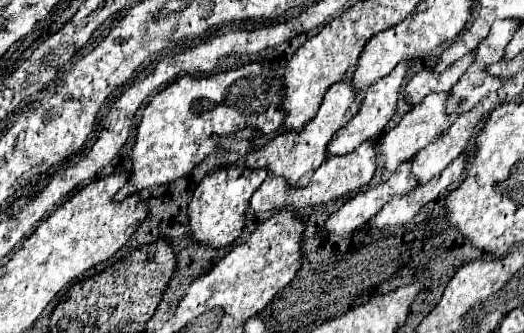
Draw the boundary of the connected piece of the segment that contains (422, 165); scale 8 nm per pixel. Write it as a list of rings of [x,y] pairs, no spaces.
[[[478,103],[472,111],[468,111],[468,113],[464,113],[464,115],[460,115],[460,119],[458,121],[454,121],[452,123],[452,127],[448,129],[448,133],[444,133],[442,135],[442,139],[438,139],[436,143],[432,143],[432,145],[428,145],[424,151],[420,151],[418,155],[414,155],[412,157],[412,169],[410,169],[410,173],[412,173],[412,177],[416,177],[418,179],[418,185],[420,183],[426,183],[428,179],[432,179],[434,175],[438,175],[446,165],[450,165],[460,153],[462,153],[462,149],[466,147],[466,143],[468,143],[468,139],[470,139],[470,135],[474,133],[474,129],[476,129],[476,125],[480,123],[480,121],[484,121],[484,117],[490,113],[490,109],[486,107],[486,103],[484,103],[484,107],[482,107],[482,103]]]

